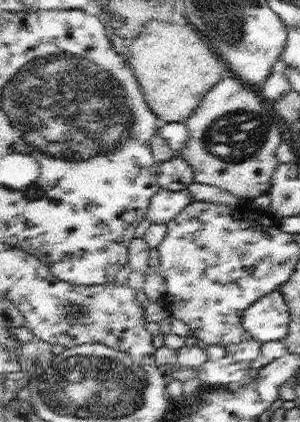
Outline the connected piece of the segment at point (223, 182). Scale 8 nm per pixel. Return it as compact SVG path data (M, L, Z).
M236 76L221 81L205 96L196 115L186 123L190 127L191 137L180 155L193 165L198 183L216 185L251 200L272 190L278 167L282 164L277 159L277 149L283 143L283 131L279 121L267 109L265 98L256 87L244 83Z

